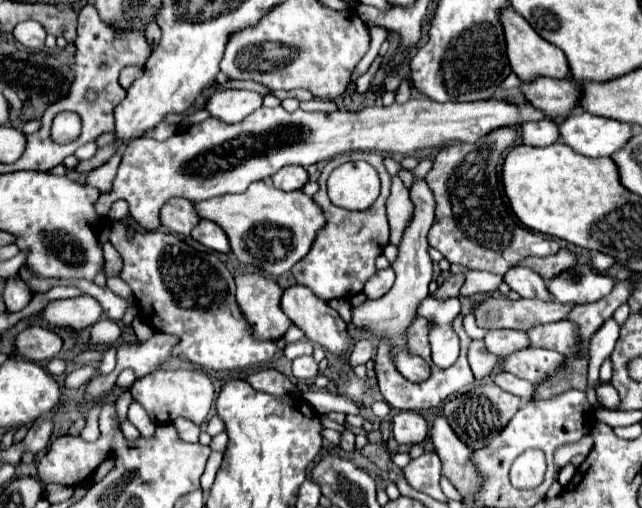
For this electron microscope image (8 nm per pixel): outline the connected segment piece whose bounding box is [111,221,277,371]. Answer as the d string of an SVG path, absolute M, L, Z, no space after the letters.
M113 221L113 247L121 253L125 265L121 271L121 279L129 283L133 289L137 307L139 307L139 319L153 327L159 333L171 333L179 339L177 347L173 349L173 357L185 357L191 363L197 363L205 369L215 371L231 371L231 369L243 369L249 365L257 365L263 361L269 361L267 357L273 357L277 353L275 343L263 343L255 341L251 337L251 327L247 325L237 301L235 301L235 281L233 275L227 271L225 263L217 257L215 251L191 243L193 239L165 233L165 231L145 231L137 233L133 241L125 241L125 233L121 233L123 223Z

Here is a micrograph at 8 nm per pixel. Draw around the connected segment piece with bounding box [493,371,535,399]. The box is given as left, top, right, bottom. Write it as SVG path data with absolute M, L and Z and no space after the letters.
M495 371L493 373L493 383L499 385L501 389L505 389L505 391L517 395L517 397L525 397L525 399L529 399L529 393L533 393L533 389L535 389L533 383L521 381L519 377L515 377L507 371Z

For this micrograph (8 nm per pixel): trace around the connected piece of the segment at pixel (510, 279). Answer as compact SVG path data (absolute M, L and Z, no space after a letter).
M513 267L503 277L505 277L505 283L513 291L517 291L521 297L543 299L543 301L551 299L551 293L547 291L545 281L537 273L533 273L531 269L527 269L527 267Z

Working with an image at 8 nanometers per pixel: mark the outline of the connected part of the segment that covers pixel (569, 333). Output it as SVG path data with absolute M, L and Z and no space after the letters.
M557 321L547 325L537 325L525 331L529 337L529 347L553 349L565 357L581 353L577 329L569 321Z

